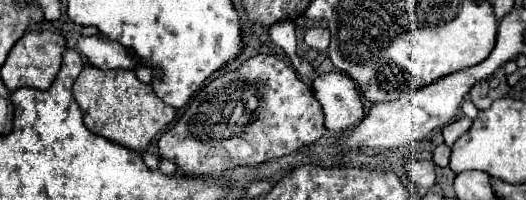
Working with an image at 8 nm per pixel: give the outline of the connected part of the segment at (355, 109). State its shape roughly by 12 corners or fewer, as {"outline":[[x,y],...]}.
{"outline":[[343,72],[313,78],[325,126],[341,132],[363,118],[357,84]]}

